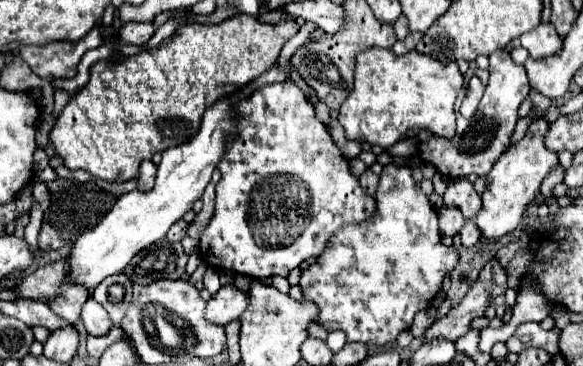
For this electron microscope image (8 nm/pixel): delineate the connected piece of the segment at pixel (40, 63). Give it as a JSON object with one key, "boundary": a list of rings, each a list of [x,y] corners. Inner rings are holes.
{"boundary":[[[98,28],[90,30],[78,42],[50,42],[46,46],[20,46],[20,58],[44,80],[54,78],[74,78],[76,66],[84,52],[98,48],[102,44],[102,34]]]}

